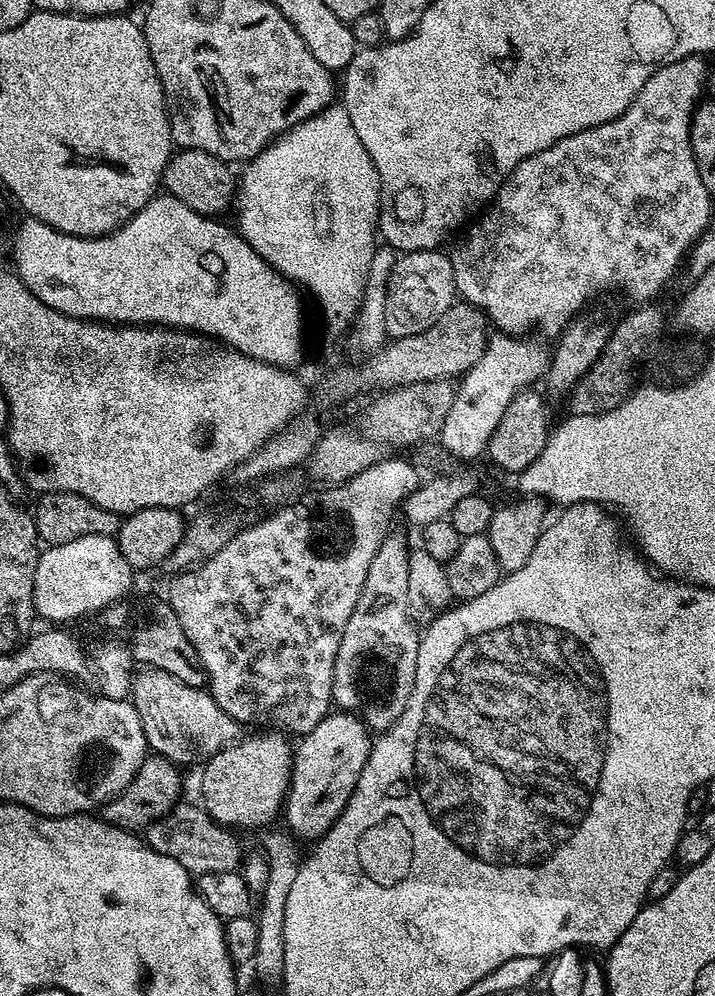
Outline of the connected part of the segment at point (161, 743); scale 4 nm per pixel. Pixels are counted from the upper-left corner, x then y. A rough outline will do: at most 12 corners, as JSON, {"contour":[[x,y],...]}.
{"contour":[[144,666],[132,677],[155,755],[200,766],[241,725],[211,692]]}

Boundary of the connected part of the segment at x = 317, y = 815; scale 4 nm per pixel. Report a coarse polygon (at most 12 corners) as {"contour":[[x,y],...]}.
{"contour":[[332,710],[295,745],[282,809],[293,837],[328,833],[373,743]]}

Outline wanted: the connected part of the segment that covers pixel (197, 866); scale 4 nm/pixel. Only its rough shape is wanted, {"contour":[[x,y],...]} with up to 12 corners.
{"contour":[[181,802],[146,830],[193,877],[237,871],[237,833]]}

